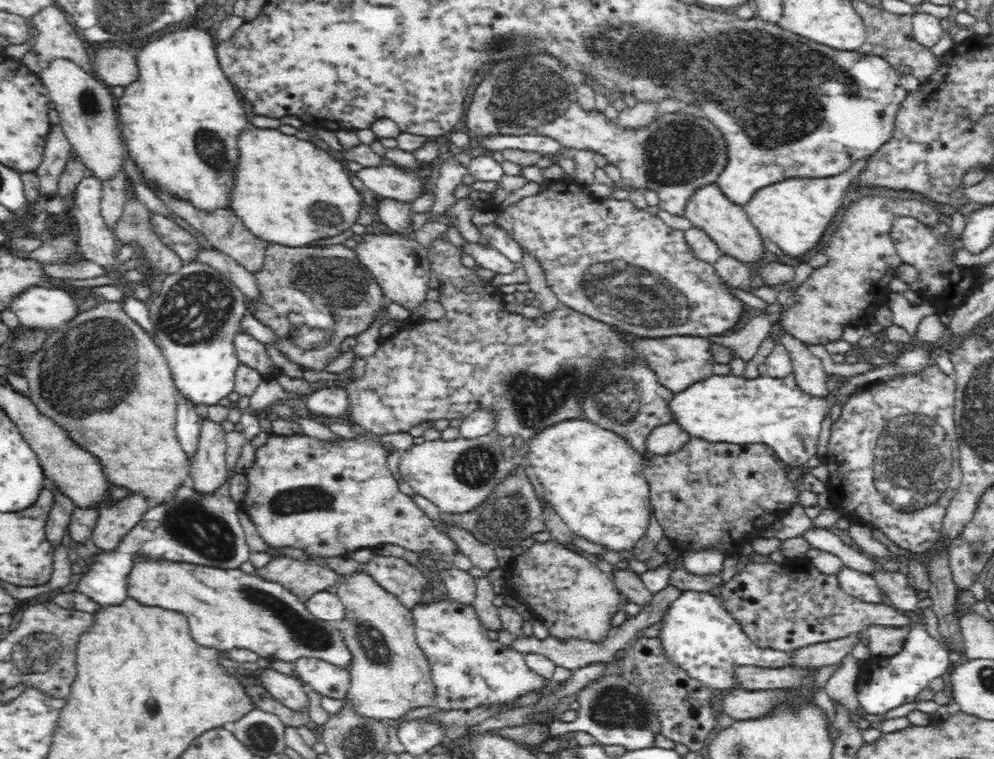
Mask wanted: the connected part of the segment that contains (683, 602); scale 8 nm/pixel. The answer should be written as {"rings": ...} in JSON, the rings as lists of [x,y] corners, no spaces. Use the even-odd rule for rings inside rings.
{"rings":[[[684,591],[670,606],[658,640],[674,666],[712,689],[734,689],[739,686],[735,674],[736,668],[742,666],[781,668],[794,664],[794,651],[756,646],[735,617],[719,604],[719,598],[706,592]]]}

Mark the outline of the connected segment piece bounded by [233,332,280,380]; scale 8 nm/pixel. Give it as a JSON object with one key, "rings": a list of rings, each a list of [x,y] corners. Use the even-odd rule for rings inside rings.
{"rings":[[[248,332],[238,333],[233,338],[235,352],[241,364],[245,364],[260,373],[264,380],[276,378],[279,368],[272,362],[265,344],[254,338]]]}

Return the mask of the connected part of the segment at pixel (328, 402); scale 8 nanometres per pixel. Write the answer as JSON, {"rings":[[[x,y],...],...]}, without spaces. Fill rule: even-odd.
{"rings":[[[330,384],[327,388],[318,388],[311,395],[304,398],[309,412],[320,416],[345,416],[349,414],[351,403],[343,384]]]}

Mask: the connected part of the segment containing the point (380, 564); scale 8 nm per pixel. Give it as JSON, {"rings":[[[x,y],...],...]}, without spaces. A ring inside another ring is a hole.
{"rings":[[[375,556],[364,568],[378,585],[394,594],[407,609],[418,606],[422,600],[428,580],[406,560],[394,556]]]}

